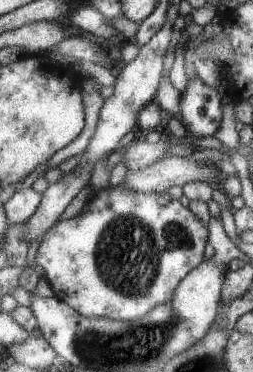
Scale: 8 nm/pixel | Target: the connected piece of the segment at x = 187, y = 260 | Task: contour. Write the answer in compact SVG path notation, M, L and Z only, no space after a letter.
M109 186L97 194L90 200L88 206L85 206L78 214L74 215L68 220L59 220L55 226L53 226L42 239L35 261L44 270L44 277L47 279L50 287L53 289L53 293L60 300L67 302L73 309L80 311L84 316L109 316L114 320L135 321L139 318L144 318L149 314L151 310L172 302L174 295L176 294L176 287L180 286L180 283L184 279L199 267L205 259L205 249L207 249L207 243L209 243L210 230L205 227L195 215L193 211L190 211L185 205L181 205L181 201L175 199L169 191L161 193L148 193L144 194L125 189L123 186Z

